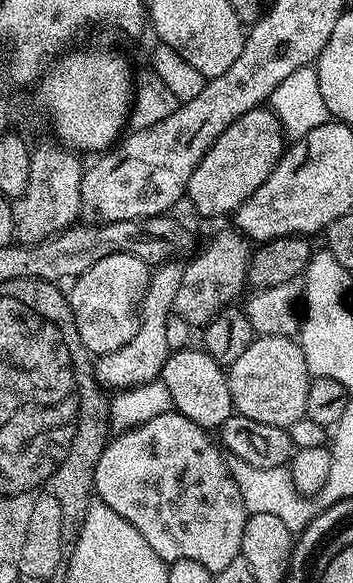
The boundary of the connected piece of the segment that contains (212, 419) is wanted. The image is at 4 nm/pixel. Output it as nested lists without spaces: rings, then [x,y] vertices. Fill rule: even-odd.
[[[188,346],[179,352],[172,352],[167,357],[161,379],[169,390],[174,411],[182,419],[192,420],[199,428],[218,430],[233,414],[231,391],[227,385],[224,365],[216,362],[210,354],[198,347]]]

